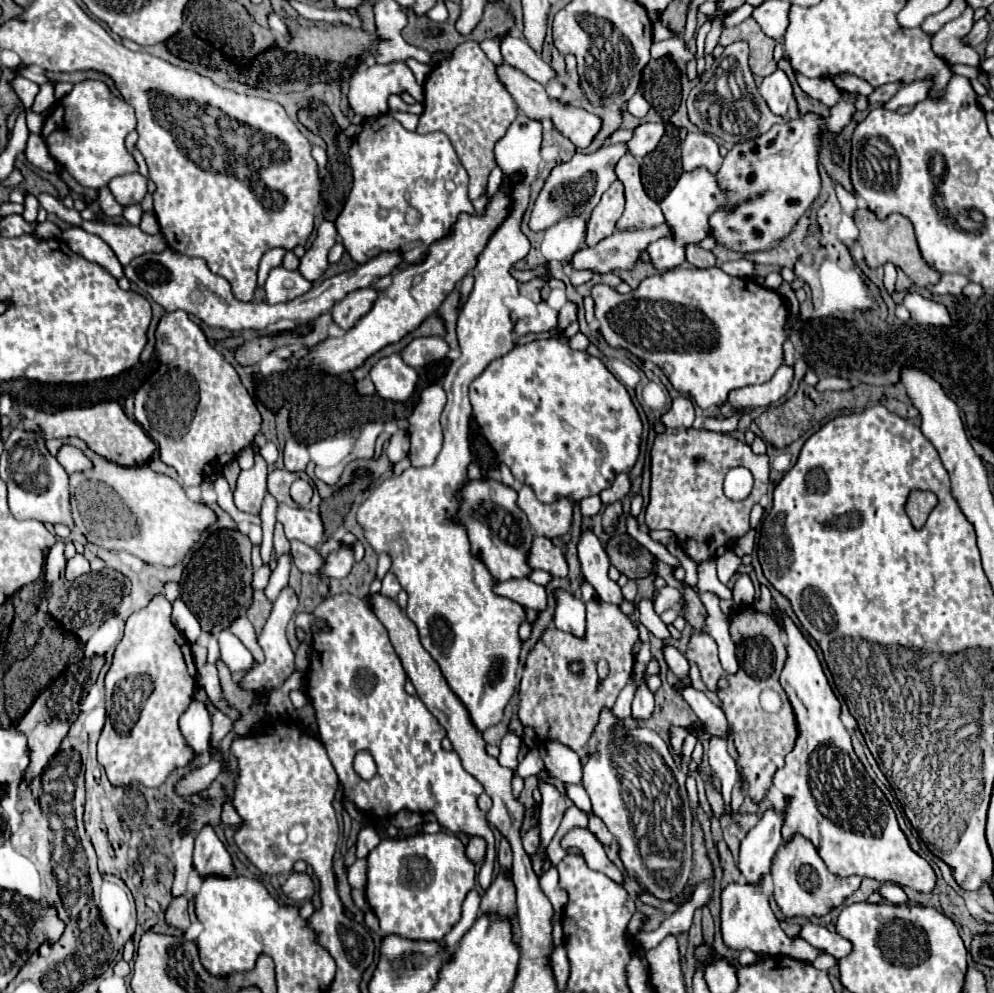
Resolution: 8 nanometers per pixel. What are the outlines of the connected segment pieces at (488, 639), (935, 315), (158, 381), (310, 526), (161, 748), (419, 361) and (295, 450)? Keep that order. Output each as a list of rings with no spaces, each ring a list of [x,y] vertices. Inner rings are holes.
[[[518,115],[516,121],[508,127],[504,137],[496,141],[496,147],[494,147],[494,159],[496,159],[496,165],[504,173],[504,183],[512,185],[512,191],[510,191],[512,203],[508,207],[508,215],[504,223],[492,233],[484,251],[478,255],[476,267],[470,273],[474,277],[474,289],[458,317],[458,327],[456,327],[462,355],[458,361],[450,365],[444,377],[444,391],[448,395],[448,403],[442,411],[442,429],[444,429],[442,451],[436,457],[436,463],[432,467],[408,467],[402,475],[380,481],[380,485],[376,485],[370,491],[370,495],[358,509],[358,523],[364,527],[364,535],[368,543],[372,545],[372,549],[376,553],[386,551],[392,557],[390,571],[396,575],[402,589],[408,593],[406,615],[416,623],[424,649],[440,665],[440,671],[446,683],[450,685],[454,695],[464,703],[472,719],[472,725],[480,733],[502,719],[504,707],[514,693],[516,667],[518,667],[518,655],[520,655],[518,625],[524,619],[524,609],[510,599],[498,597],[492,591],[494,577],[476,557],[470,555],[470,541],[468,541],[464,525],[452,521],[452,515],[458,509],[458,501],[454,493],[466,481],[466,465],[472,461],[470,443],[468,443],[468,429],[470,429],[470,415],[472,415],[472,407],[468,401],[468,385],[488,367],[488,363],[492,363],[492,359],[506,355],[514,347],[512,319],[510,319],[508,307],[504,305],[504,299],[518,295],[518,281],[510,275],[510,269],[516,261],[524,259],[530,251],[530,241],[520,231],[520,223],[530,201],[530,185],[536,179],[538,165],[542,161],[540,145],[542,145],[542,123],[536,119],[528,119],[526,115]]]
[[[908,293],[904,299],[904,307],[910,311],[910,317],[918,325],[950,325],[950,315],[946,307],[932,299],[924,299],[920,293]]]
[[[166,311],[156,327],[158,369],[136,391],[134,419],[158,445],[160,459],[174,467],[184,487],[198,487],[226,455],[226,463],[260,433],[262,417],[232,363],[208,341],[186,311]]]
[[[278,503],[276,517],[278,517],[278,523],[282,523],[288,539],[300,539],[310,547],[324,541],[324,527],[322,527],[320,515],[314,509],[290,507],[290,505]]]
[[[154,595],[144,609],[132,613],[104,677],[106,711],[110,720],[106,719],[98,739],[97,760],[106,769],[108,781],[114,787],[128,787],[132,783],[160,787],[174,769],[194,759],[178,729],[178,717],[194,697],[196,667],[190,643],[174,627],[170,611],[170,601],[164,595]],[[116,683],[124,685],[116,689]],[[120,731],[128,731],[128,735]]]
[[[418,337],[412,339],[400,353],[400,357],[404,359],[404,363],[408,363],[410,367],[422,367],[428,365],[432,361],[440,361],[444,359],[448,353],[448,345],[442,337]]]
[[[288,439],[286,447],[284,447],[284,467],[286,467],[286,471],[290,471],[290,473],[304,471],[308,463],[310,463],[310,459],[308,459],[306,447],[296,443],[294,439]]]

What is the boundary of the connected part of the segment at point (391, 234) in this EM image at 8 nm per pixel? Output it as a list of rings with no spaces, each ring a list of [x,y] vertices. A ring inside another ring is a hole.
[[[384,115],[366,127],[358,137],[354,137],[348,157],[354,181],[348,199],[336,217],[336,229],[346,251],[356,263],[368,263],[384,251],[400,251],[402,263],[396,269],[422,263],[424,255],[428,255],[428,247],[452,233],[460,213],[474,215],[474,207],[466,193],[468,173],[444,133],[412,133],[406,131],[396,119]]]

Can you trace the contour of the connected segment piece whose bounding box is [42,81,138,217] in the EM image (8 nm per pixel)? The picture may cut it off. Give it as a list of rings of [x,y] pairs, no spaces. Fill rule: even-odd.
[[[82,81],[64,95],[52,113],[44,119],[42,139],[48,147],[50,157],[70,173],[82,187],[94,189],[98,193],[96,203],[100,205],[106,217],[120,217],[122,207],[108,191],[110,179],[116,175],[128,175],[138,171],[134,157],[126,151],[124,139],[130,131],[136,129],[134,109],[120,97],[114,97],[110,89],[100,81]]]

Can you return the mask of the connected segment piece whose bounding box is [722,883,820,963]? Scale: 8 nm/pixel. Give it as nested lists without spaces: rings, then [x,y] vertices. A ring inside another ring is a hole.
[[[730,883],[722,891],[722,937],[724,943],[732,949],[750,949],[750,951],[766,951],[772,955],[788,955],[800,961],[812,963],[820,951],[810,947],[804,939],[790,939],[778,925],[774,917],[768,895],[764,891],[764,883],[760,887],[752,887],[752,883]]]

